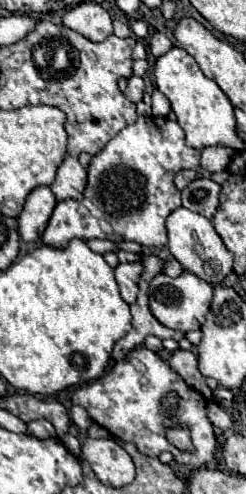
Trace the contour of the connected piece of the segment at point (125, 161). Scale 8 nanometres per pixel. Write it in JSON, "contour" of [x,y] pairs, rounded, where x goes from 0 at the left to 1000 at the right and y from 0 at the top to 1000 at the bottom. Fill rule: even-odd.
{"contour":[[[565,235],[557,247],[508,255],[378,316],[354,340],[362,372],[337,389],[337,405],[240,409],[167,474],[167,490],[207,502],[264,502],[289,482],[427,482],[451,490],[549,486],[598,502],[671,498],[671,441],[695,425],[736,417],[703,360],[744,340],[801,340],[809,320],[817,304],[785,304],[752,291],[752,267],[720,247]]]}

